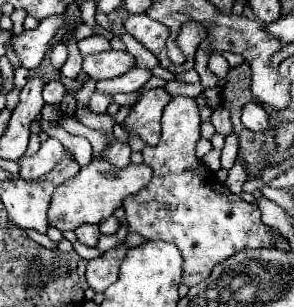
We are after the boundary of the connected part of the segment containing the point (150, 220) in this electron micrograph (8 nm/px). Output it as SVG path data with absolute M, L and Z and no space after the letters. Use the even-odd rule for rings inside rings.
M174 97L162 115L162 135L158 145L142 151L144 163L152 167L154 177L145 190L124 201L128 231L146 239L174 243L184 257L182 283L198 285L210 275L214 265L242 249L270 247L268 227L260 219L258 205L246 203L240 195L220 185L216 175L194 155L200 139L200 113L190 97Z

